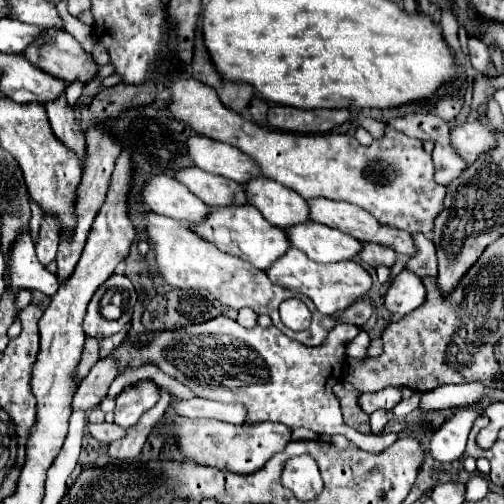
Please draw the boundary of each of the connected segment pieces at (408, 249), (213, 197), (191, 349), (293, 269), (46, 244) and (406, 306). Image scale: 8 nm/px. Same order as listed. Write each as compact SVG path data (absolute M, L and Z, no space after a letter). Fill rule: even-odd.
M312 199L312 201L308 201L308 205L312 207L312 221L320 221L328 227L336 227L336 229L340 229L340 231L344 231L344 233L348 233L360 241L390 247L396 253L406 255L406 257L416 255L416 243L408 231L402 231L402 229L396 229L396 227L390 227L390 225L376 221L374 215L368 215L368 211L358 207L358 205L344 203L344 201L330 201L330 199Z
M198 167L180 171L176 179L180 179L180 183L184 183L194 195L200 195L200 199L204 199L204 203L208 203L210 207L248 205L248 197L240 183L232 183L230 179L206 173Z
M228 317L210 319L202 325L184 327L184 331L148 333L140 323L132 325L130 335L146 339L148 345L120 345L116 357L120 373L144 365L146 361L160 367L166 375L178 379L190 387L202 399L214 399L224 403L242 403L248 411L248 423L254 421L278 421L290 427L306 427L318 435L344 435L358 449L368 453L386 451L396 439L396 433L362 435L342 421L340 403L332 393L334 383L342 379L342 367L346 359L344 341L354 339L360 327L340 325L328 333L328 339L320 347L304 347L288 339L282 331L270 327L246 329L238 321ZM336 363L336 375L334 375Z
M294 247L288 249L288 255L284 255L284 259L278 259L272 265L272 269L266 271L266 275L272 279L272 283L310 297L312 303L316 305L316 309L322 311L324 315L334 315L338 311L344 311L346 307L350 307L350 303L362 299L368 293L368 289L372 287L372 277L358 261L322 265L322 263L308 259L302 251L298 251Z
M44 215L42 217L42 227L40 227L40 239L36 245L38 261L42 265L48 265L50 261L56 259L56 249L58 249L58 221L54 217Z
M404 269L392 281L392 285L386 293L386 309L392 313L400 313L400 315L412 313L424 301L426 301L426 287L424 287L422 279L408 269Z

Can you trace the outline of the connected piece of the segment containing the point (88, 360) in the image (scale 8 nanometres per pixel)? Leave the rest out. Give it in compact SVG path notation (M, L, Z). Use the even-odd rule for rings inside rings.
M86 339L82 361L80 361L80 367L78 367L78 381L84 379L84 375L88 375L88 371L92 369L92 365L96 361L98 361L98 341L96 339Z

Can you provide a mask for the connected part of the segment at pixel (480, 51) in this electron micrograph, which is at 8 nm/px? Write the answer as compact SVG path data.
M468 39L468 55L470 55L470 63L472 67L484 75L486 79L494 79L494 75L488 73L488 67L494 65L488 53L488 47L484 43L478 43L478 39Z

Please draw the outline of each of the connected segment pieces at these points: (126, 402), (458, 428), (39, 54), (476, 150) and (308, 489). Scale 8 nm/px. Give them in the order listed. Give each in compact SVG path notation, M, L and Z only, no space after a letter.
M140 381L138 385L128 387L116 399L114 423L124 429L136 425L142 413L156 405L156 399L158 399L158 385L152 381Z
M474 407L458 409L432 437L428 453L434 461L440 463L452 463L456 461L464 449L466 449L466 439L472 429L472 423L476 421L480 413Z
M56 29L46 31L48 39L44 39L44 43L36 43L36 47L28 47L28 51L24 51L24 57L32 65L42 67L66 83L80 81L86 85L98 77L100 65L80 47L80 43L70 33Z
M466 121L462 127L450 133L450 139L468 165L474 163L482 153L488 153L496 147L494 131L480 121Z
M308 455L290 459L290 463L284 469L282 481L288 489L294 491L294 495L300 501L314 499L322 487L322 479L320 479L316 461L312 461Z

